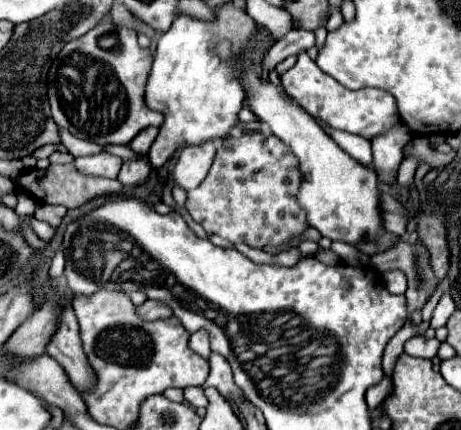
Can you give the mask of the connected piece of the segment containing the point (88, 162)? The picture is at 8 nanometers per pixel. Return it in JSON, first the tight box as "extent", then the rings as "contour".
{"extent":[75,151,123,179],"contour":[[[105,151],[75,159],[75,165],[81,173],[85,173],[85,175],[103,175],[103,177],[109,177],[109,179],[117,177],[117,173],[121,169],[121,163],[123,163],[121,157],[109,155]]]}

